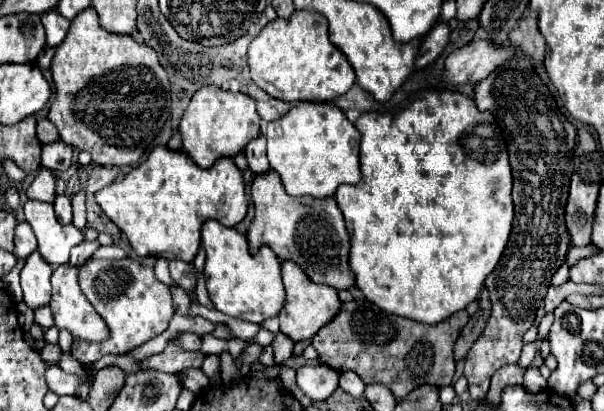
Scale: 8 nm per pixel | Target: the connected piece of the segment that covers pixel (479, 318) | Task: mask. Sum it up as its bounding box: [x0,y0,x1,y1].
[454,289,492,361]

